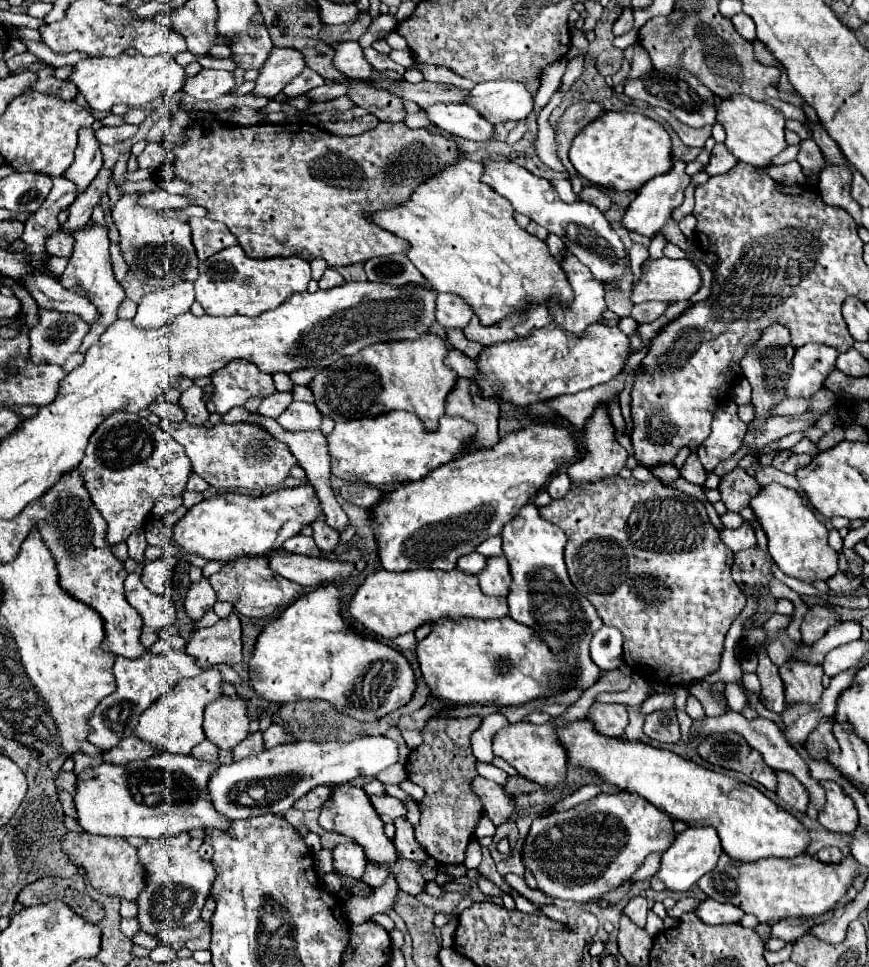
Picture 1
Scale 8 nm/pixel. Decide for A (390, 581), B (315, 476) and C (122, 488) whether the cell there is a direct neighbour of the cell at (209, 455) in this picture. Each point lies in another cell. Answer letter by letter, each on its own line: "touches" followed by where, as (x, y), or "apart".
A: apart
B: touches (268, 432)
C: touches (180, 446)

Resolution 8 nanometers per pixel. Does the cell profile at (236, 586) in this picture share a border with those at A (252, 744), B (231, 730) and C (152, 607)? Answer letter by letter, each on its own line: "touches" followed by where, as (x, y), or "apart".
A: apart
B: apart
C: apart

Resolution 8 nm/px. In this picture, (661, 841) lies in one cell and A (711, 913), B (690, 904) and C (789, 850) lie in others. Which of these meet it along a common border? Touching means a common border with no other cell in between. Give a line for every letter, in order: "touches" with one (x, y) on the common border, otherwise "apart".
A: apart
B: apart
C: touches (649, 803)

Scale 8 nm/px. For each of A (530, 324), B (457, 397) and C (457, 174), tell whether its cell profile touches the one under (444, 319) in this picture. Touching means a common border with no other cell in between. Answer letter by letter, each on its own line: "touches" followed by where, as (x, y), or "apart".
A: touches (468, 323)
B: apart
C: touches (459, 297)

